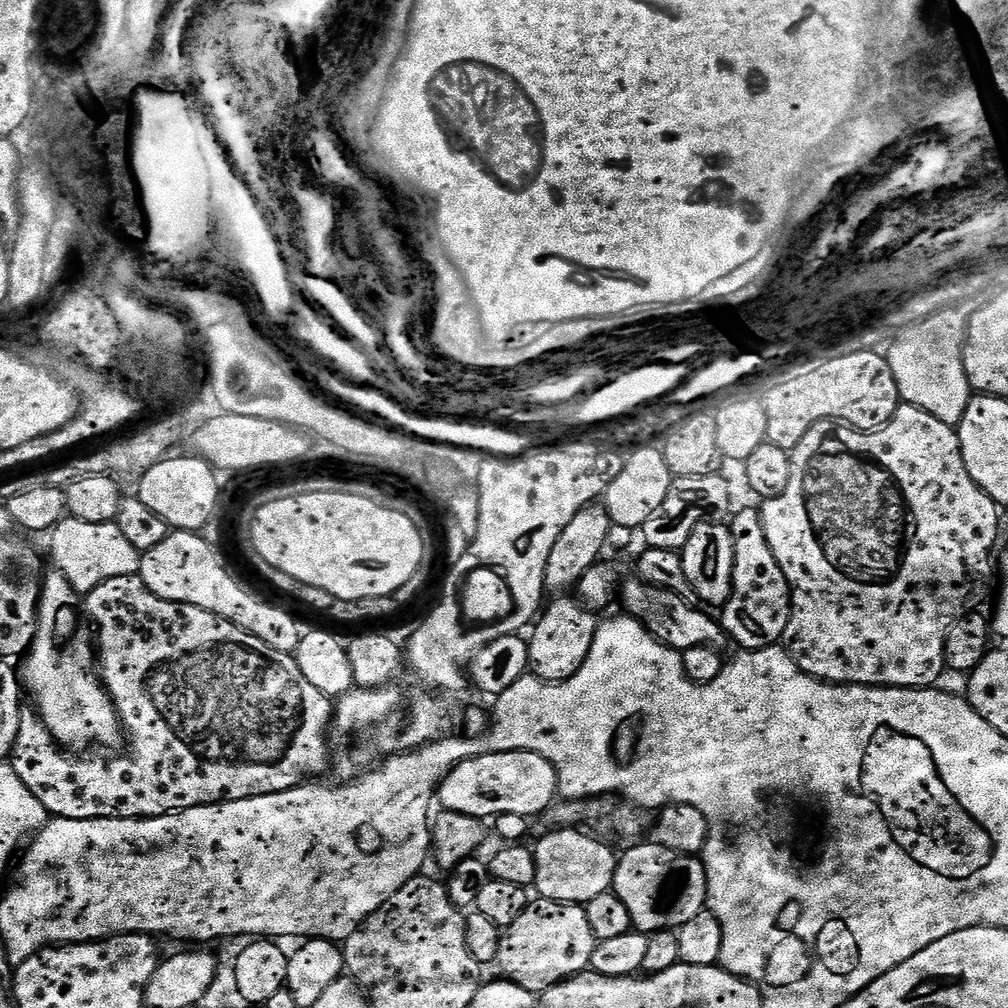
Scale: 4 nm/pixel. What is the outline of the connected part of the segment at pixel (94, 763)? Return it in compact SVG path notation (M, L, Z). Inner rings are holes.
M139 574L123 576L122 578L110 578L106 582L102 582L98 585L93 592L87 593L86 600L88 600L88 612L92 615L93 622L96 623L96 628L94 627L94 648L98 653L98 675L104 687L107 688L108 695L112 697L112 704L116 707L116 713L120 716L123 731L126 733L126 744L128 740L129 746L132 747L132 756L104 757L84 756L88 754L73 754L71 751L65 750L61 745L56 743L56 739L48 733L48 727L44 725L44 719L40 717L40 713L36 711L35 707L21 707L20 721L18 722L18 738L14 738L14 750L10 757L10 763L14 774L18 774L18 778L22 778L22 783L30 789L30 794L34 794L34 798L38 798L38 802L42 802L42 806L46 806L49 817L62 820L149 820L150 818L169 816L172 812L190 810L198 806L206 806L207 804L225 804L226 802L238 802L246 798L258 798L266 794L278 794L279 792L285 792L291 788L299 788L301 784L311 781L313 778L323 777L320 775L328 768L328 756L330 760L330 729L332 727L334 704L326 694L322 694L322 690L317 690L316 687L308 681L306 674L302 674L302 670L298 670L298 662L293 653L274 650L274 646L266 646L266 642L262 642L262 638L254 638L254 634L242 630L234 622L230 622L210 610L202 610L198 606L179 604L178 602L170 602L166 598L158 598L158 594L154 594L148 589L146 582L142 582L142 578Z

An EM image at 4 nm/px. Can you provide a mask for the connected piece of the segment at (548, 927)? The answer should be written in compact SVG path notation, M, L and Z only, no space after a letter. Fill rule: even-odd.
M536 898L509 928L503 929L496 964L504 971L501 973L512 983L522 986L522 990L539 994L585 971L592 963L596 942L581 905Z

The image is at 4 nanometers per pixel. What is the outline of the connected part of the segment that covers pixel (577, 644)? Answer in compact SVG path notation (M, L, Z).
M564 594L553 599L556 601L552 605L549 603L541 611L528 640L528 662L531 671L536 671L535 675L545 682L571 678L582 666L582 662L586 662L586 654L590 654L590 646L594 642L598 627L597 613L585 607L579 599L571 600L568 596L571 595Z

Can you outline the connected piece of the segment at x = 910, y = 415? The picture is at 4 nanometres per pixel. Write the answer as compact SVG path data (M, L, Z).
M901 403L895 414L887 422L878 428L872 429L871 432L861 432L858 428L845 426L843 423L835 420L818 422L814 426L810 426L810 430L806 430L802 442L798 442L798 446L791 449L790 455L792 457L792 465L790 466L790 482L786 482L786 490L782 490L778 496L765 499L760 508L762 526L766 530L766 542L770 542L770 550L774 550L774 558L778 558L778 566L782 566L782 574L786 574L788 584L793 590L792 617L784 631L783 647L788 649L792 661L806 675L813 676L819 680L826 680L829 684L870 684L873 686L887 686L889 688L933 687L935 680L938 678L938 674L941 674L944 667L946 667L944 663L944 651L946 650L946 634L950 630L950 626L960 615L973 607L972 599L983 590L984 583L991 578L992 572L994 576L994 554L992 558L992 551L995 550L996 539L1000 536L1001 505L993 502L990 494L986 494L978 486L978 482L974 482L974 478L970 478L970 470L966 470L966 462L962 458L959 431L955 427L940 422L938 418L934 418L933 414L927 413L926 410L922 410L918 406Z

